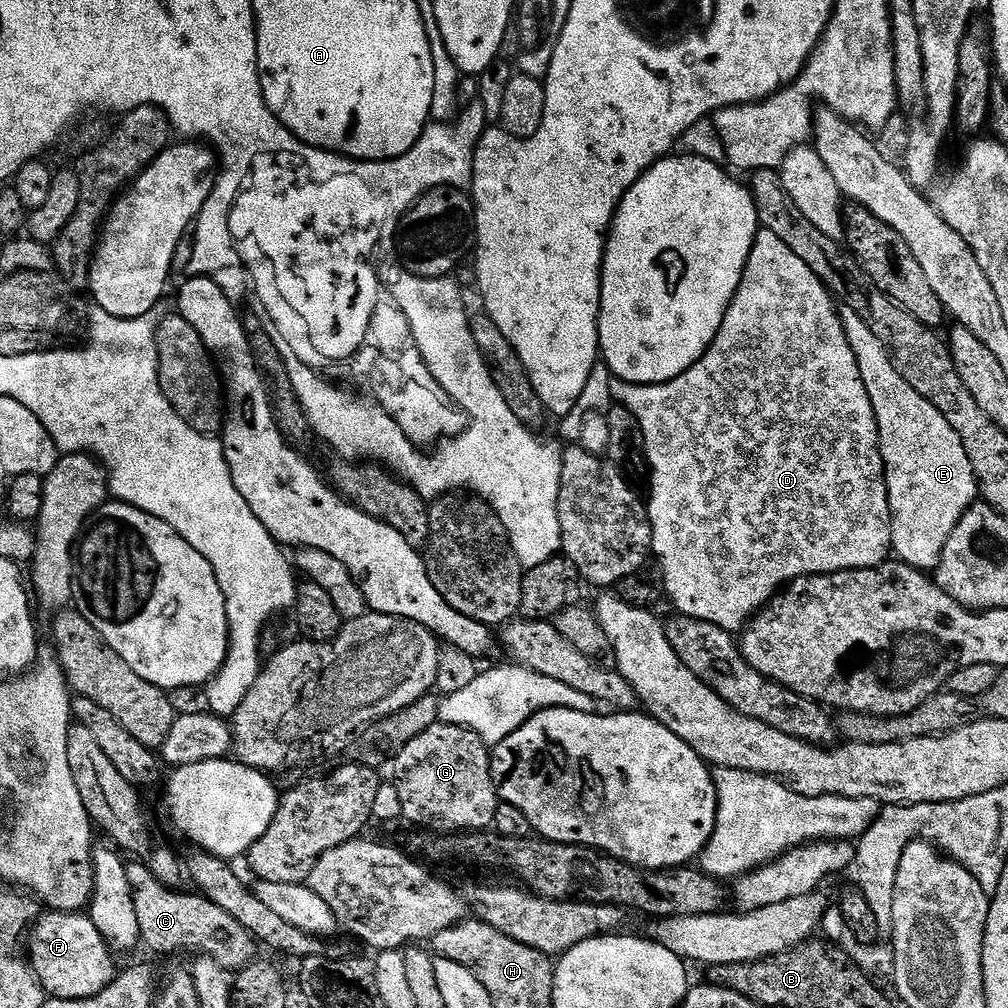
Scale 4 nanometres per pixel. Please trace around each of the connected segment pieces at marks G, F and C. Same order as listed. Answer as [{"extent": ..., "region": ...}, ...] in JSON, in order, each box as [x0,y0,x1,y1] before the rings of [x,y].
[{"extent":[390,723,501,834],"region":[[[437,723],[426,730],[426,734],[418,734],[414,742],[402,746],[402,750],[391,761],[392,776],[390,782],[398,790],[398,798],[402,802],[402,817],[420,828],[433,828],[436,834],[455,834],[457,832],[482,832],[492,828],[494,814],[501,804],[500,795],[496,793],[492,777],[492,754],[490,745],[474,730]]]},{"extent":[26,911,118,1000],"region":[[[45,911],[30,929],[26,956],[45,993],[54,1000],[90,998],[106,990],[118,975],[117,957],[98,934],[91,915],[79,912]]]},{"extent":[126,862,258,970],"region":[[[132,862],[127,867],[126,878],[134,896],[143,947],[152,952],[180,952],[185,948],[188,952],[208,956],[229,970],[243,970],[257,959],[258,941],[244,929],[242,922],[230,918],[226,910],[214,906],[214,902],[204,899],[203,895],[187,896],[176,892],[180,890],[175,887],[158,882],[147,863]]]}]

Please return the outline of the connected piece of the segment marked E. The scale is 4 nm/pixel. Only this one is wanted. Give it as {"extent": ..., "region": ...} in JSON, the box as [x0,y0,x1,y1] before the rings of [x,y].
{"extent":[839,306,978,570],"region":[[[847,306],[839,309],[850,348],[858,358],[858,368],[862,370],[862,382],[866,382],[866,390],[870,394],[870,402],[874,406],[874,414],[880,431],[880,453],[884,463],[884,477],[888,486],[890,498],[890,512],[892,514],[892,552],[903,563],[921,570],[935,569],[942,550],[950,538],[950,534],[958,526],[958,522],[968,513],[968,507],[977,503],[978,485],[974,466],[970,466],[970,458],[966,458],[966,446],[962,446],[962,438],[946,422],[944,415],[935,408],[894,366],[890,354],[878,342],[874,330],[854,314],[854,310]]]}

